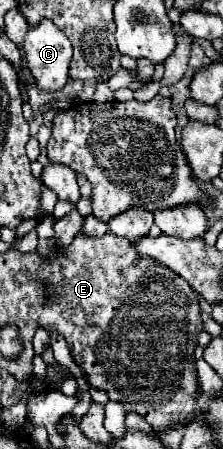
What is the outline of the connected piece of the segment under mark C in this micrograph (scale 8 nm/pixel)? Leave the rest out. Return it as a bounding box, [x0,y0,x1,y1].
[23,19,73,91]

